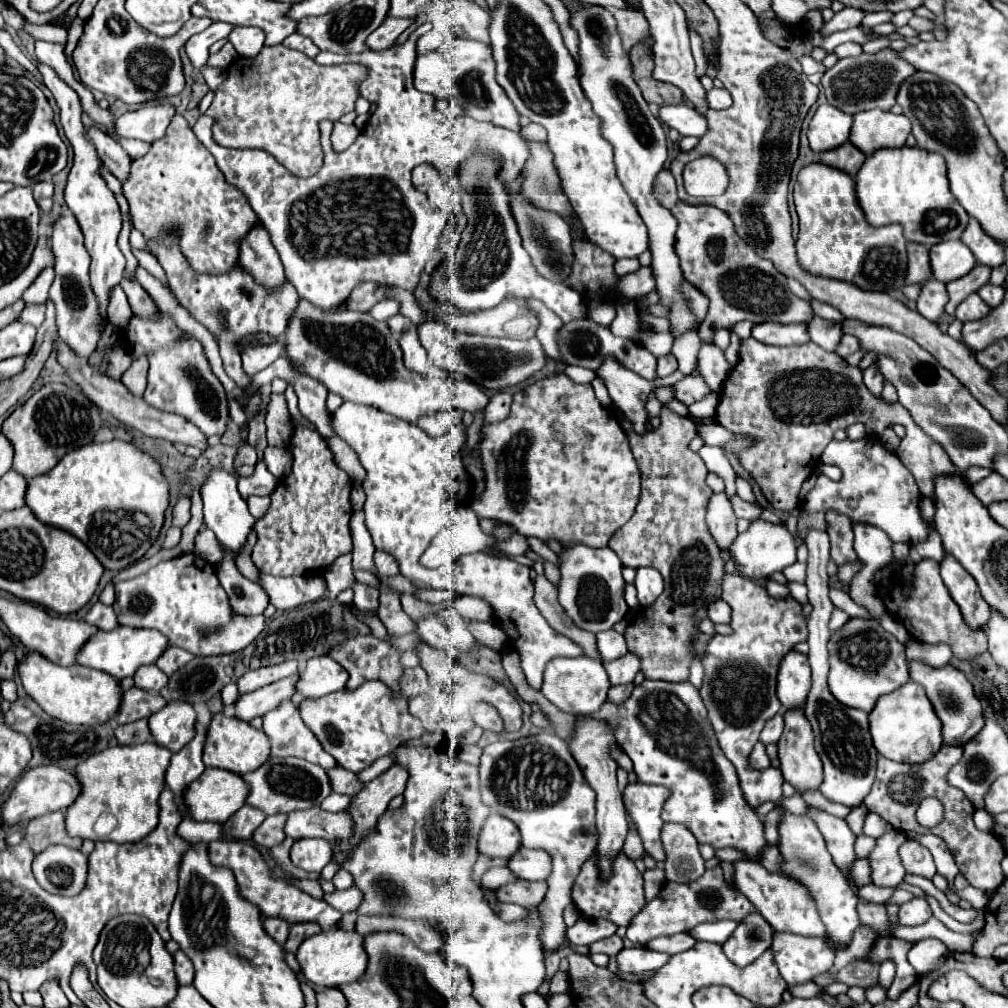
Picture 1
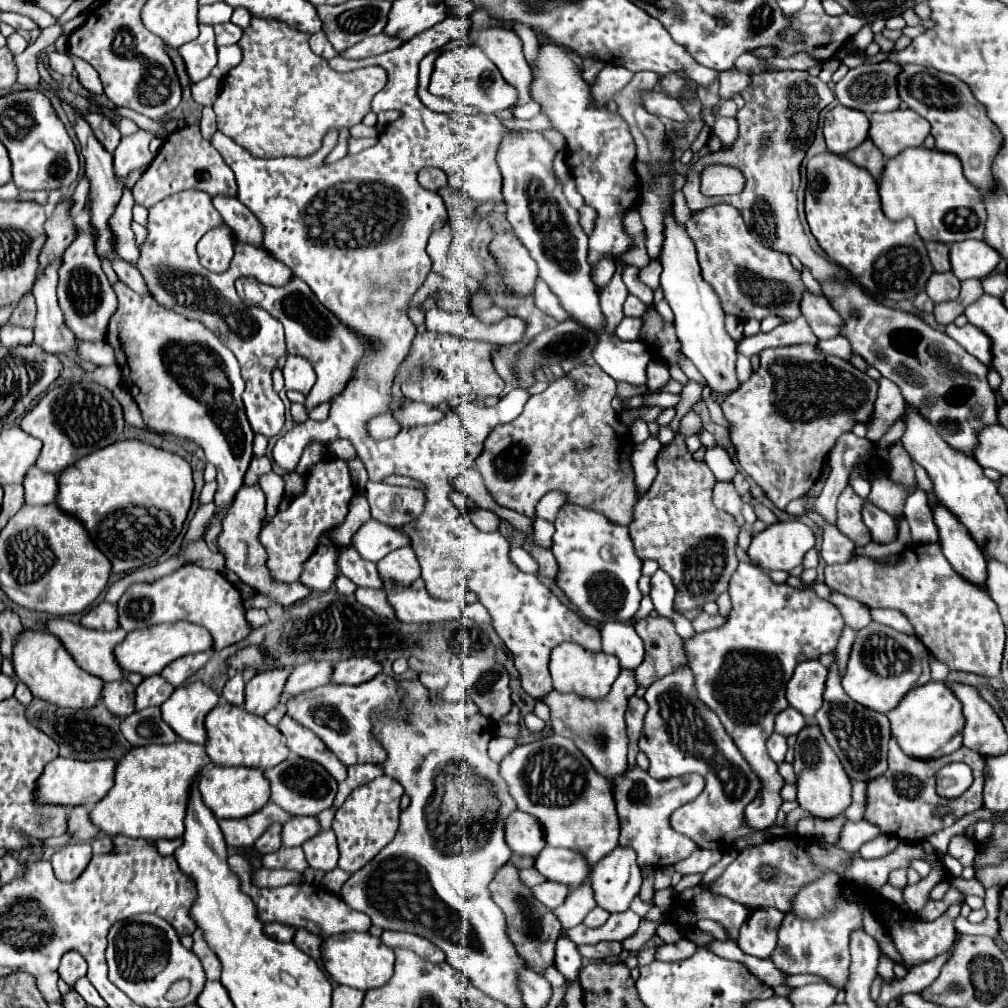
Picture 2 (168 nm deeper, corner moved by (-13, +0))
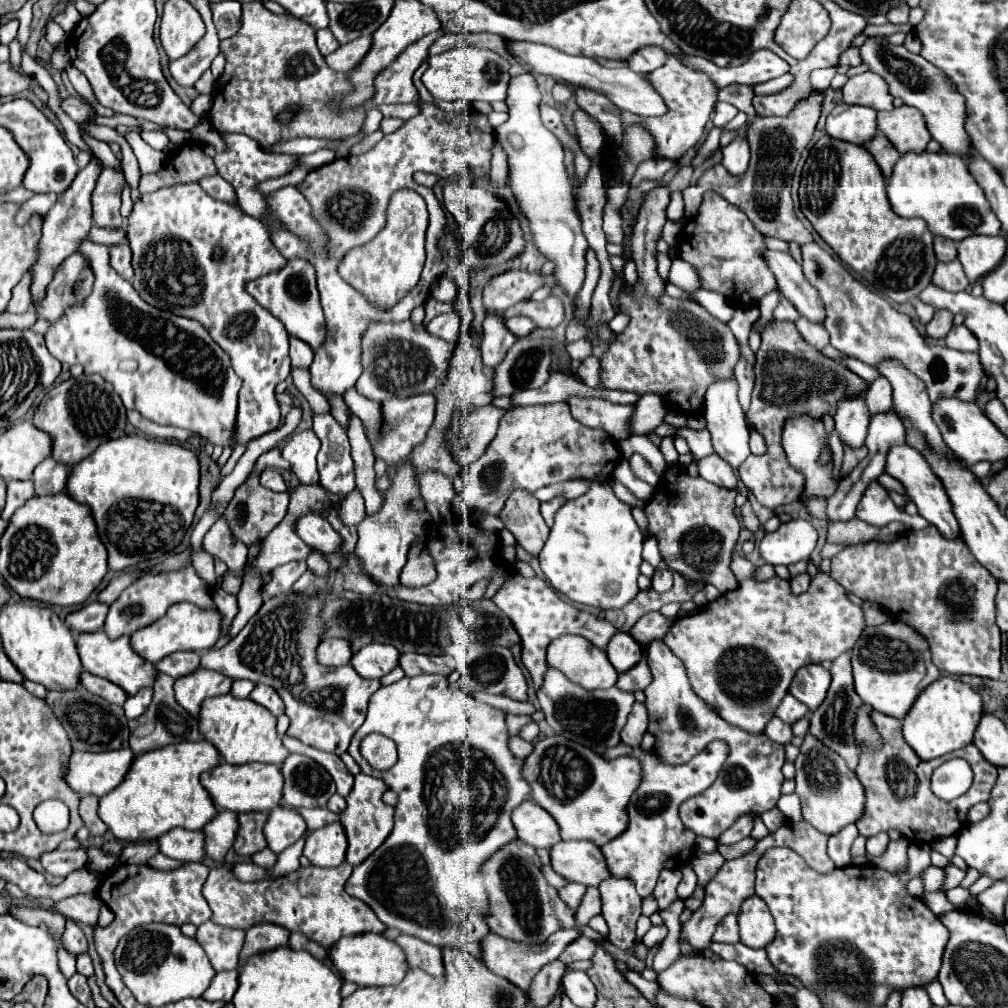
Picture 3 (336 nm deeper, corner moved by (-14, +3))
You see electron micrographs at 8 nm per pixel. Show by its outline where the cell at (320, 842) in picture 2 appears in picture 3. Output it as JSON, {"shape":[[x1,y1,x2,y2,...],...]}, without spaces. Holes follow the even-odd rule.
{"shape":[[330,823,322,829,316,829,308,835,304,845,304,855,310,859,312,865,318,867,336,867,344,861,346,853,346,835,342,825]]}

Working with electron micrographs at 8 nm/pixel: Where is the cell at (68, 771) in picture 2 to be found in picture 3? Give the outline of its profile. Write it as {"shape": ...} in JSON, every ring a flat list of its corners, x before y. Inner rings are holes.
{"shape":[[132,749,106,753,72,751,64,779,74,793,102,797,120,785,132,759]]}

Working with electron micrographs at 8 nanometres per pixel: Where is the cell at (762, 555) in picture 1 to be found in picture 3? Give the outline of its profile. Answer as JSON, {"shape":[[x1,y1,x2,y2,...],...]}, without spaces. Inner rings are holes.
{"shape":[[792,519,782,523,774,533,766,533,760,543,760,555,770,565,792,565,810,559,818,541,812,523]]}

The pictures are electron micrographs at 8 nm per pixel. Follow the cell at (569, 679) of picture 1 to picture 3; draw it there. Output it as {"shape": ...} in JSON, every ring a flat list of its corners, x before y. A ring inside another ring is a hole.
{"shape":[[578,635,554,639,548,645,548,665,584,689,610,689,618,679,606,653]]}

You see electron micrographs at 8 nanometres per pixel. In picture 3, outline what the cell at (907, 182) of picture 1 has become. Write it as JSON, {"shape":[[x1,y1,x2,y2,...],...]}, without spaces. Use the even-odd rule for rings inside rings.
{"shape":[[924,151,924,153,902,155,898,159,898,163,894,165,886,193,888,193,888,201,892,205,892,211,896,215,924,219,928,223,928,229,932,231,932,235,942,235,946,239,960,241,968,235,998,235,1000,233,1000,221,994,215,994,211,990,209,990,203,986,201,982,187,976,183,976,179,968,171,966,161,960,159,958,155,944,153,944,151,940,151,940,153]]}

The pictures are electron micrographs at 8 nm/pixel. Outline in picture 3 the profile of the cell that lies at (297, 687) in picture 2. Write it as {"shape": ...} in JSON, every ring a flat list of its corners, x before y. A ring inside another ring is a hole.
{"shape":[[326,639,316,649,316,659,324,667,346,665,350,657,352,657,352,653,350,653,348,643,344,643,344,639]]}

